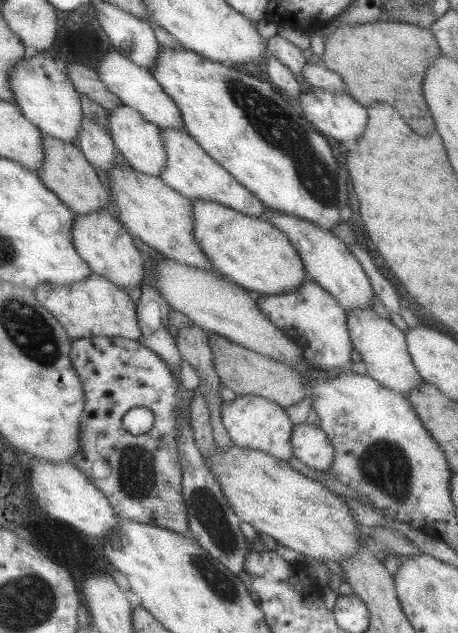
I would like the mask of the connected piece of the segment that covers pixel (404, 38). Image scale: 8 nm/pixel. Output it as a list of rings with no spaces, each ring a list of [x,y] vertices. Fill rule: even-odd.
[[[372,22],[360,25],[341,25],[330,38],[325,41],[324,59],[320,64],[338,73],[346,87],[347,93],[365,107],[374,102],[390,104],[400,111],[411,130],[421,136],[429,136],[436,130],[435,122],[426,104],[422,92],[422,80],[428,68],[441,56],[438,41],[430,29],[420,28],[412,24],[398,22]]]

